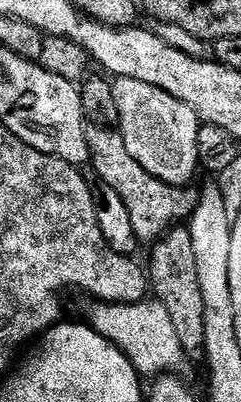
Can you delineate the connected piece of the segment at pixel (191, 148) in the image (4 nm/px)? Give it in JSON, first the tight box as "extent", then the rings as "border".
{"extent":[112,78,202,187],"border":[[[115,78],[112,90],[118,103],[118,115],[126,148],[150,175],[177,187],[184,187],[200,169],[198,155],[198,131],[202,124],[197,115],[186,103],[174,99],[150,83],[138,83],[138,79]]]}

